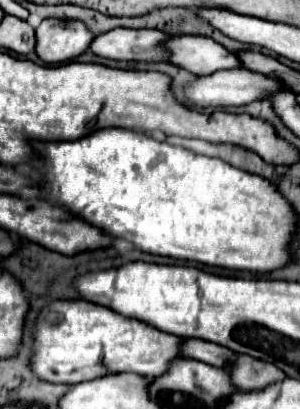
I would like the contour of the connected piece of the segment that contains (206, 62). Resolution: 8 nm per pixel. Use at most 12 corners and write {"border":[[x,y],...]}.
{"border":[[209,37],[167,41],[169,61],[209,75],[239,69],[241,61]]}

